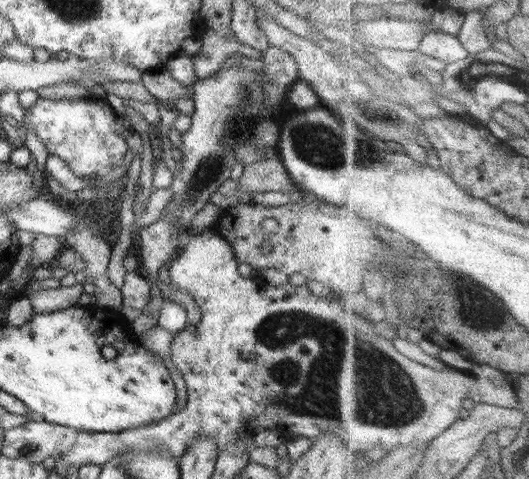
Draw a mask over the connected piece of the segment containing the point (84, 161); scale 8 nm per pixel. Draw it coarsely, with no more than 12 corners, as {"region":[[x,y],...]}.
{"region":[[97,97],[38,98],[26,133],[76,177],[119,166],[123,119]]}

